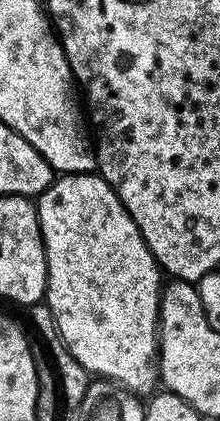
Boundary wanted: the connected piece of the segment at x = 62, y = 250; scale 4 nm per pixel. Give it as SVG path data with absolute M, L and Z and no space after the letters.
M100 173L66 174L58 177L36 199L37 215L41 225L41 239L45 245L45 297L44 305L51 308L55 324L59 328L65 347L79 360L84 370L101 380L108 380L130 390L138 396L149 396L159 386L159 323L161 321L161 291L163 289L163 271L156 260L151 256L135 220L127 212L127 208L119 200L119 196L110 188Z

